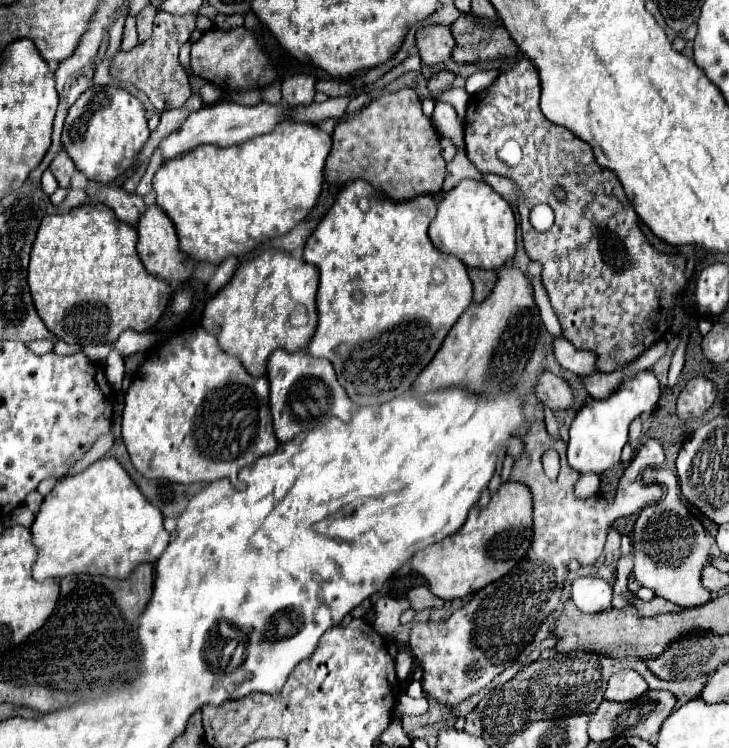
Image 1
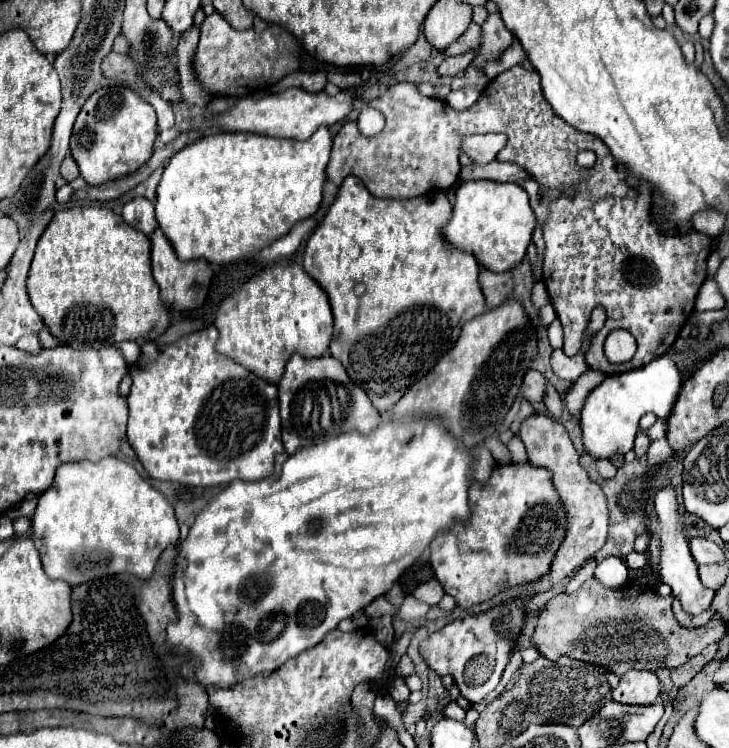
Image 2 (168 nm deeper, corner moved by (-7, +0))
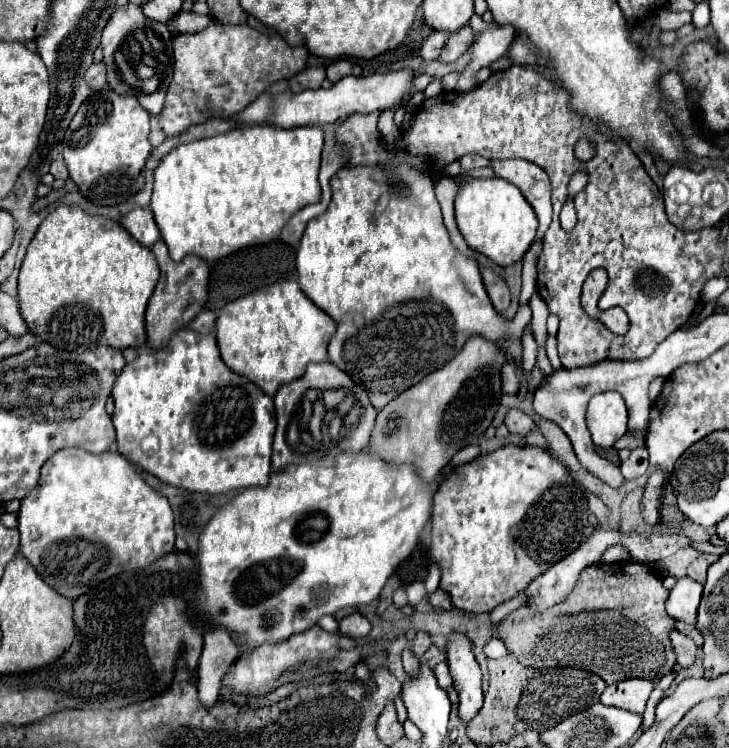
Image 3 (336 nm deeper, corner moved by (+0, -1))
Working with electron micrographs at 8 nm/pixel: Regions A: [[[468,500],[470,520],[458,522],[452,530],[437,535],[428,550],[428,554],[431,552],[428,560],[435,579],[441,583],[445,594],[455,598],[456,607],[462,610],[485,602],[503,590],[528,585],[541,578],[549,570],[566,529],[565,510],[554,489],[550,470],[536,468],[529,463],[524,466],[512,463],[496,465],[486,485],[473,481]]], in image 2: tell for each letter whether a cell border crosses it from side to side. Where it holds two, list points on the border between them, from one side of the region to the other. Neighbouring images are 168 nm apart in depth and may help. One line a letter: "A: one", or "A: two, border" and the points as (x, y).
A: one

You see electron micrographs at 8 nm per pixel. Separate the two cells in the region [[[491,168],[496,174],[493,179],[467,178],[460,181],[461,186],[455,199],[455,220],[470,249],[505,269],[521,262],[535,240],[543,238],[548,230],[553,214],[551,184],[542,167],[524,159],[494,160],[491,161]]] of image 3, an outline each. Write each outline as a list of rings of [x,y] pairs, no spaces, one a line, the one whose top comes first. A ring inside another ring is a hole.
[[[524,159],[494,160],[491,161],[491,168],[496,176],[520,189],[536,212],[539,222],[537,238],[543,238],[553,214],[551,184],[546,171]]]
[[[498,176],[493,179],[467,178],[460,181],[460,184],[455,199],[455,220],[470,249],[485,255],[503,269],[521,262],[537,239],[539,222],[534,208],[526,201],[520,189]]]

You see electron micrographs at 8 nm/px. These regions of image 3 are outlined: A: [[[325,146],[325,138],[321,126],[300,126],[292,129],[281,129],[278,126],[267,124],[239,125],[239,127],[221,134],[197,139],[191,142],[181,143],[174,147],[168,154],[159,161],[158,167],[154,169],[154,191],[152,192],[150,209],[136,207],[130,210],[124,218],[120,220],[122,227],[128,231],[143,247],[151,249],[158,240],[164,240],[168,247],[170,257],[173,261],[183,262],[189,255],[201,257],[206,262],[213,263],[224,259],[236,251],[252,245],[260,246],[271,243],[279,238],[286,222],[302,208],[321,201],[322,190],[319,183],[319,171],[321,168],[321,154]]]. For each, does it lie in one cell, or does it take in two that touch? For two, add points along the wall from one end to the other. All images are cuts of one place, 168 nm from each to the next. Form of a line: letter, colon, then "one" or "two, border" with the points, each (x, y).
A: two, border (150, 209), (159, 228), (161, 239)

